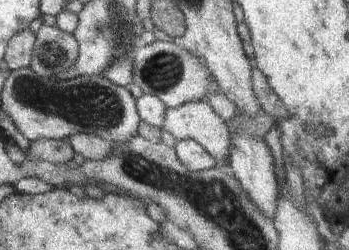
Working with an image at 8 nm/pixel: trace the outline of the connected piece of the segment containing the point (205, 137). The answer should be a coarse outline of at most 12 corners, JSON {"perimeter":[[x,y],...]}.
{"perimeter":[[204,99],[167,107],[162,126],[195,140],[227,170],[227,123]]}

